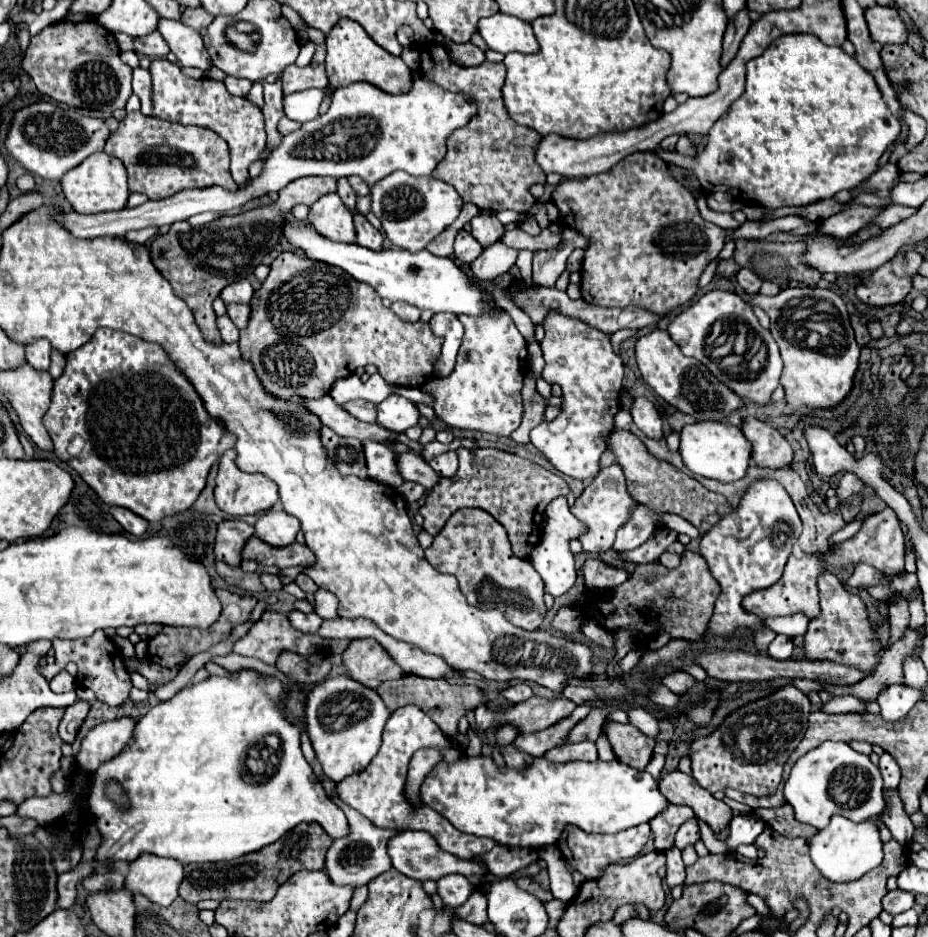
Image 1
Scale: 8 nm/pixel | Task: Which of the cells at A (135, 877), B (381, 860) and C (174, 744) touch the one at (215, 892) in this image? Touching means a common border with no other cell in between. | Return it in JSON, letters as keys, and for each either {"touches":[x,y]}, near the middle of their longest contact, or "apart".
{"A":{"touches":[181,881]},"B":{"touches":[326,854]},"C":{"touches":[265,845]}}

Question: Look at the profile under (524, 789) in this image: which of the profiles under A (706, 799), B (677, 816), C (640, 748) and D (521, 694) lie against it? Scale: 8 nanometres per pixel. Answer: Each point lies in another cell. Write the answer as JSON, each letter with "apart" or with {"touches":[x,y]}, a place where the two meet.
{"A":{"touches":[661,793]},"B":{"touches":[658,812]},"C":{"touches":[629,765]},"D":"apart"}

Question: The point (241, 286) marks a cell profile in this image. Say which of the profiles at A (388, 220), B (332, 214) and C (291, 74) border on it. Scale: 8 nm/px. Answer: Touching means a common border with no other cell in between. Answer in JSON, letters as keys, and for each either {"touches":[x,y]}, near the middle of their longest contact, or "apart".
{"A":"apart","B":"apart","C":"apart"}

